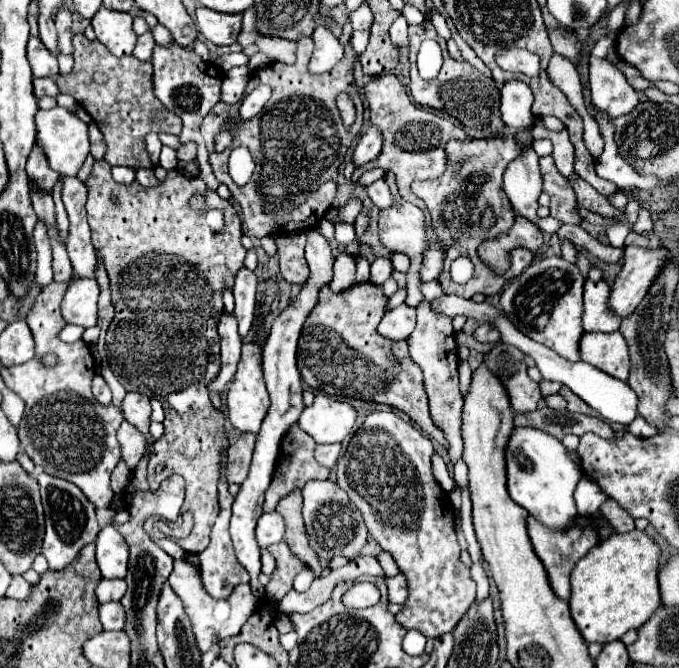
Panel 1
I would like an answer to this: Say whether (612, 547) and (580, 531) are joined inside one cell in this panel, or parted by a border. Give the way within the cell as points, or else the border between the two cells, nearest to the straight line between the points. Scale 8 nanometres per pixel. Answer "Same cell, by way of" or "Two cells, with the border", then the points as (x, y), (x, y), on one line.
Two cells, with the border (568, 601), (571, 597), (570, 577), (573, 568), (600, 541)

